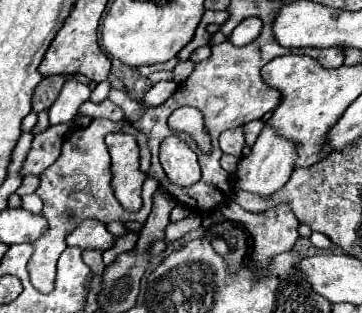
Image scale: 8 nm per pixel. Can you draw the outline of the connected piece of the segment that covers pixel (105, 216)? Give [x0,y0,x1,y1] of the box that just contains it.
[29,118,157,292]

